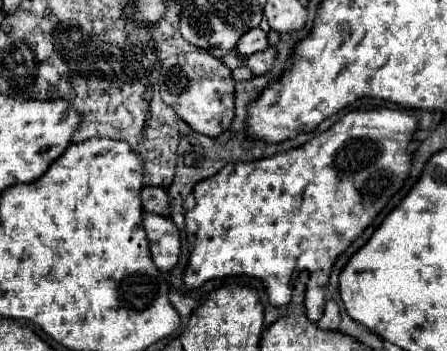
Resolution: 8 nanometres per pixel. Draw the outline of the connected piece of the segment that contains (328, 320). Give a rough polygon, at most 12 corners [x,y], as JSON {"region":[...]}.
{"region":[[333,300],[325,304],[319,328],[337,330],[341,322],[339,306]]}

